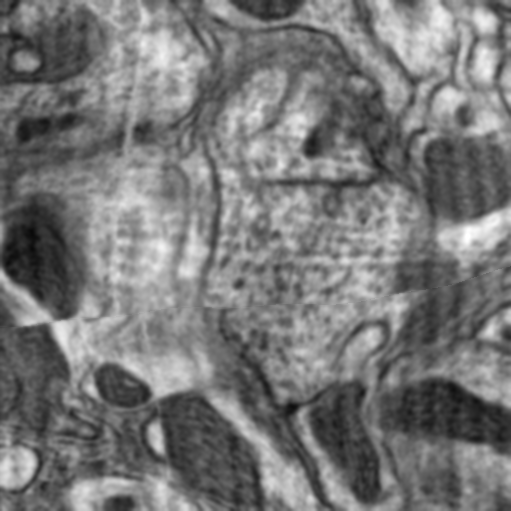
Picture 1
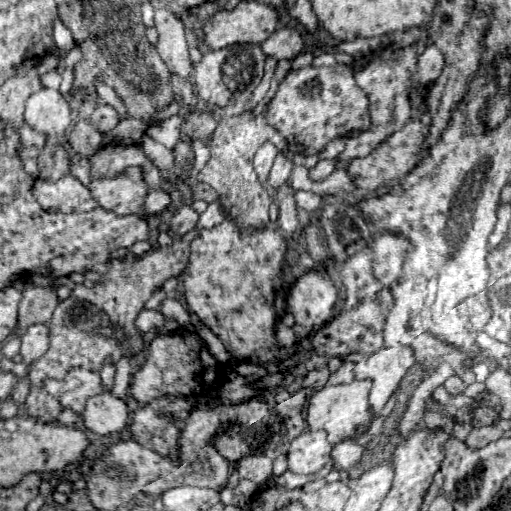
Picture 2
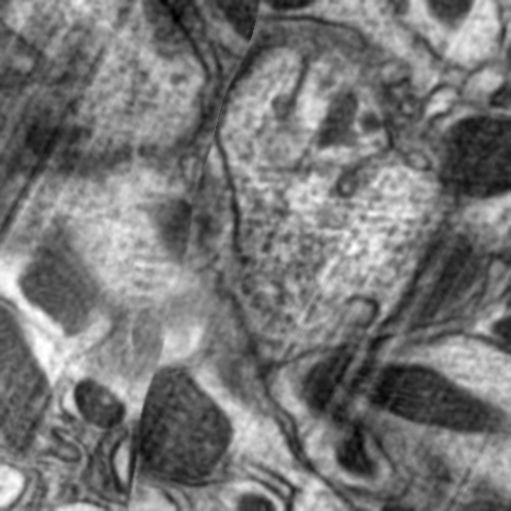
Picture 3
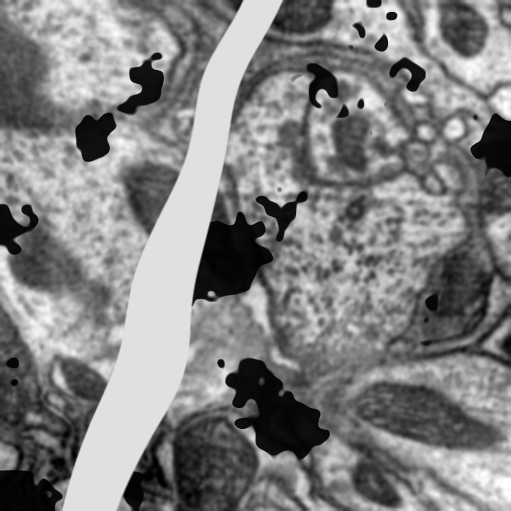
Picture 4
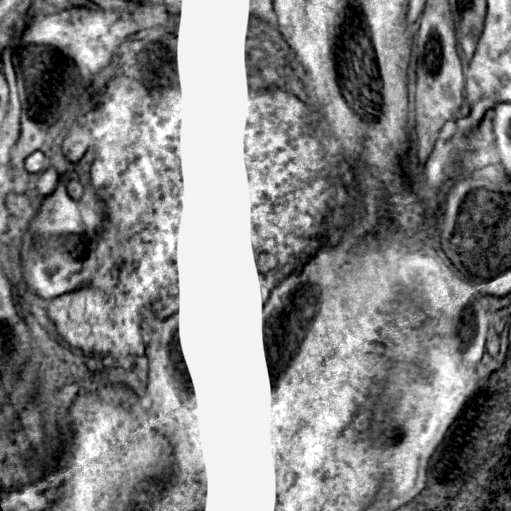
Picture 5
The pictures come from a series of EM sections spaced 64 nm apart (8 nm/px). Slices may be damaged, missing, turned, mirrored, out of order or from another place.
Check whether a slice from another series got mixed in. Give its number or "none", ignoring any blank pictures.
2

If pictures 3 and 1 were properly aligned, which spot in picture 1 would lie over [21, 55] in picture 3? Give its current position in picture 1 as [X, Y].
[26, 58]

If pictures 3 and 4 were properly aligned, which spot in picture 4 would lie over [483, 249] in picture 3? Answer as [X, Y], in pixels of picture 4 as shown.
[484, 267]

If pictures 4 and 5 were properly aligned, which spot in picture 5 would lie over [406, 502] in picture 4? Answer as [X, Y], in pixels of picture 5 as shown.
[430, 27]

